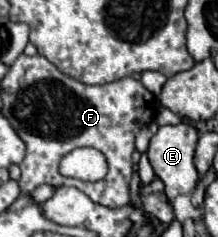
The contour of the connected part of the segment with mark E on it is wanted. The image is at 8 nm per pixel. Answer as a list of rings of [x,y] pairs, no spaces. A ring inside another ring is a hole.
[[[187,123],[159,127],[159,131],[153,135],[153,139],[149,143],[149,149],[147,149],[149,163],[151,163],[153,171],[155,171],[155,177],[163,181],[165,195],[171,201],[181,193],[191,193],[199,183],[199,173],[197,173],[197,169],[193,165],[195,145],[197,145],[197,129],[187,125]]]

